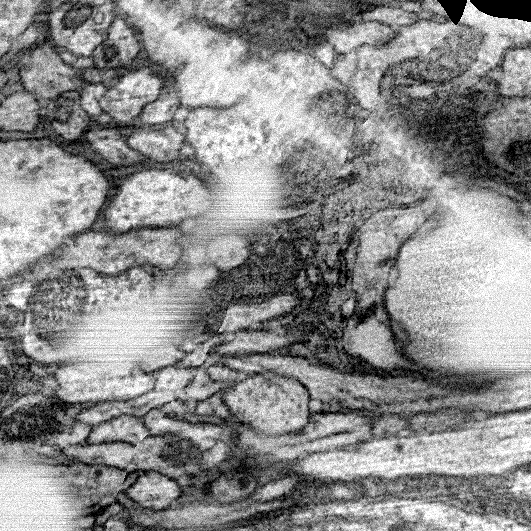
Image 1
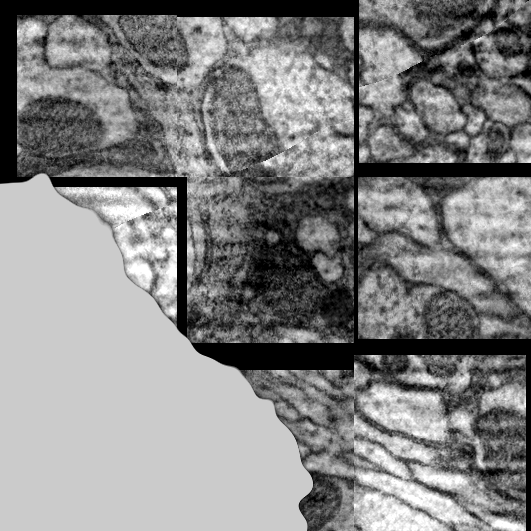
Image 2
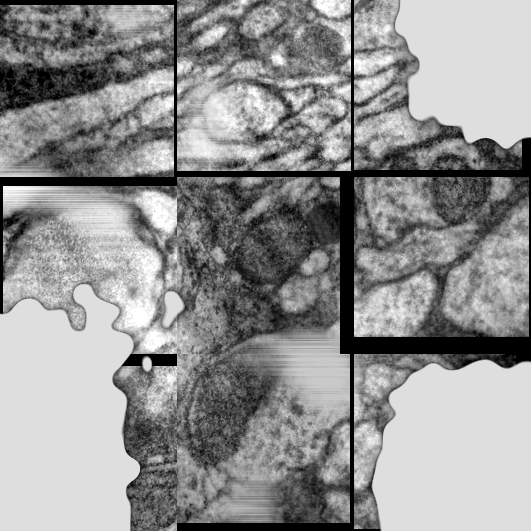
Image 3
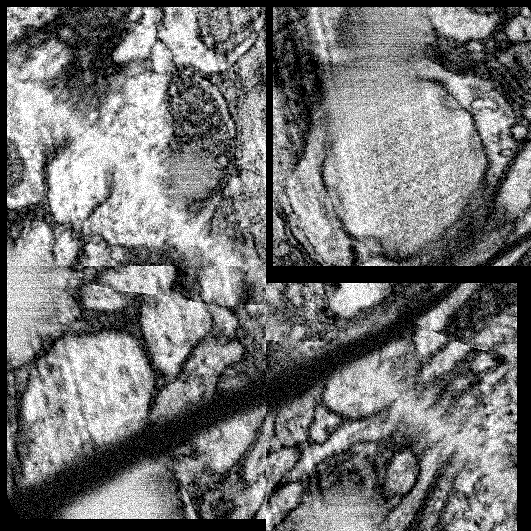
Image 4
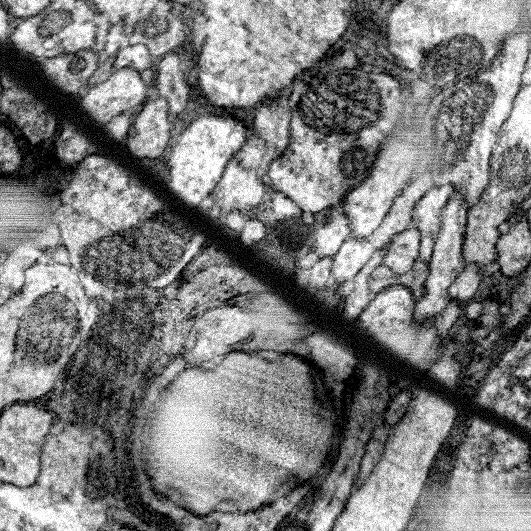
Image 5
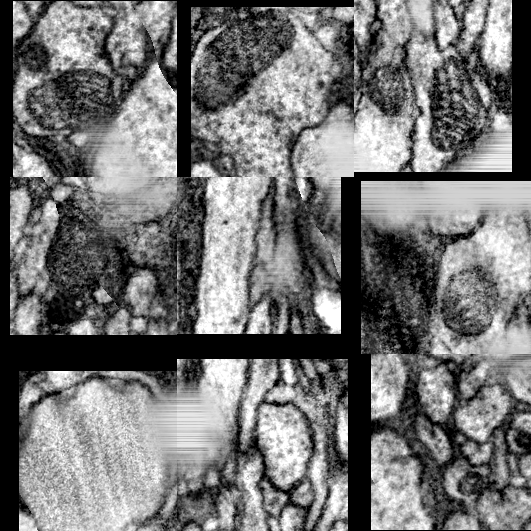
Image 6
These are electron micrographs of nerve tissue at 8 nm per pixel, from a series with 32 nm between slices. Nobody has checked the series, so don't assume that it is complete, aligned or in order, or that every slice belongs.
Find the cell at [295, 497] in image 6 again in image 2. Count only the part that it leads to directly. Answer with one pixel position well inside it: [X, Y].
[283, 410]

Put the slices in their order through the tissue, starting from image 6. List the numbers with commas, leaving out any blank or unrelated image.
6, 5, 1, 3, 4, 2

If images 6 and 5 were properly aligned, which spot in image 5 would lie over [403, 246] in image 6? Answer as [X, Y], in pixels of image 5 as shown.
[83, 412]

